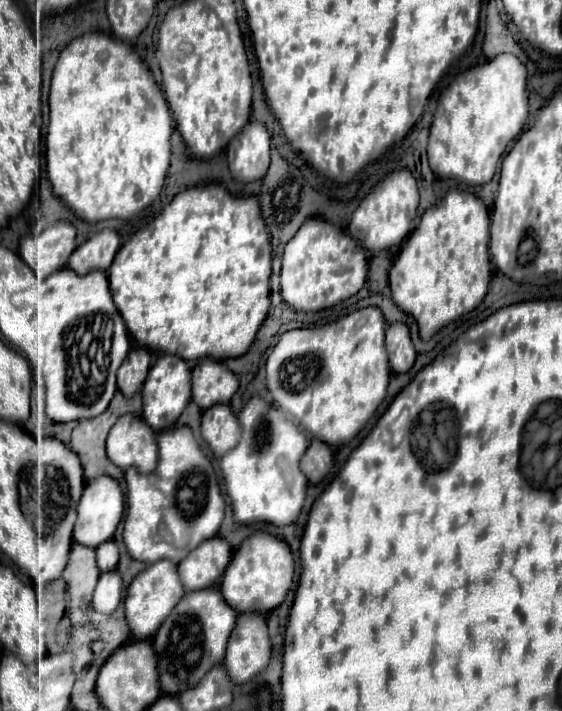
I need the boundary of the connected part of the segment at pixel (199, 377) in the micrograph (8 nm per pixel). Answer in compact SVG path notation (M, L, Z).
M202 358L192 370L192 402L202 410L216 404L228 404L238 390L236 376L212 358Z

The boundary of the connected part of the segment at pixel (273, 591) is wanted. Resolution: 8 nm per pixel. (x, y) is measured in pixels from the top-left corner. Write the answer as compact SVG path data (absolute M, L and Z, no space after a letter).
M258 532L252 534L248 540L244 540L240 548L234 552L234 558L224 572L220 588L224 600L228 600L230 608L234 608L238 614L244 612L268 614L284 602L288 590L292 588L292 582L294 582L294 560L286 542L270 534Z

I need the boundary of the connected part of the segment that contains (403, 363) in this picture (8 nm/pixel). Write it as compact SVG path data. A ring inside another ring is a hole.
M392 324L386 330L386 350L392 372L406 374L416 360L416 350L410 340L408 328L404 324Z

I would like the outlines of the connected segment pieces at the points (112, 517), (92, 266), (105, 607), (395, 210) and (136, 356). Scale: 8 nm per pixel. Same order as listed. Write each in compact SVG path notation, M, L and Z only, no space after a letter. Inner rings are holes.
M100 476L86 484L84 494L78 504L78 518L74 526L74 542L90 548L98 548L104 544L104 540L112 540L114 532L122 520L124 514L124 494L120 484L110 476Z
M102 230L72 252L68 268L84 276L92 270L108 270L120 248L120 236L114 230Z
M116 570L100 574L100 580L96 584L94 596L92 596L92 606L94 610L102 614L112 614L122 600L122 578Z
M396 170L384 178L382 184L372 188L372 192L362 200L358 210L348 224L348 234L362 242L366 250L378 254L382 250L396 250L416 228L420 194L414 176L408 170Z
M146 348L130 350L130 354L126 356L126 360L122 362L122 366L118 370L118 390L124 396L134 396L136 392L140 392L140 388L148 376L150 362L152 362L152 358Z

